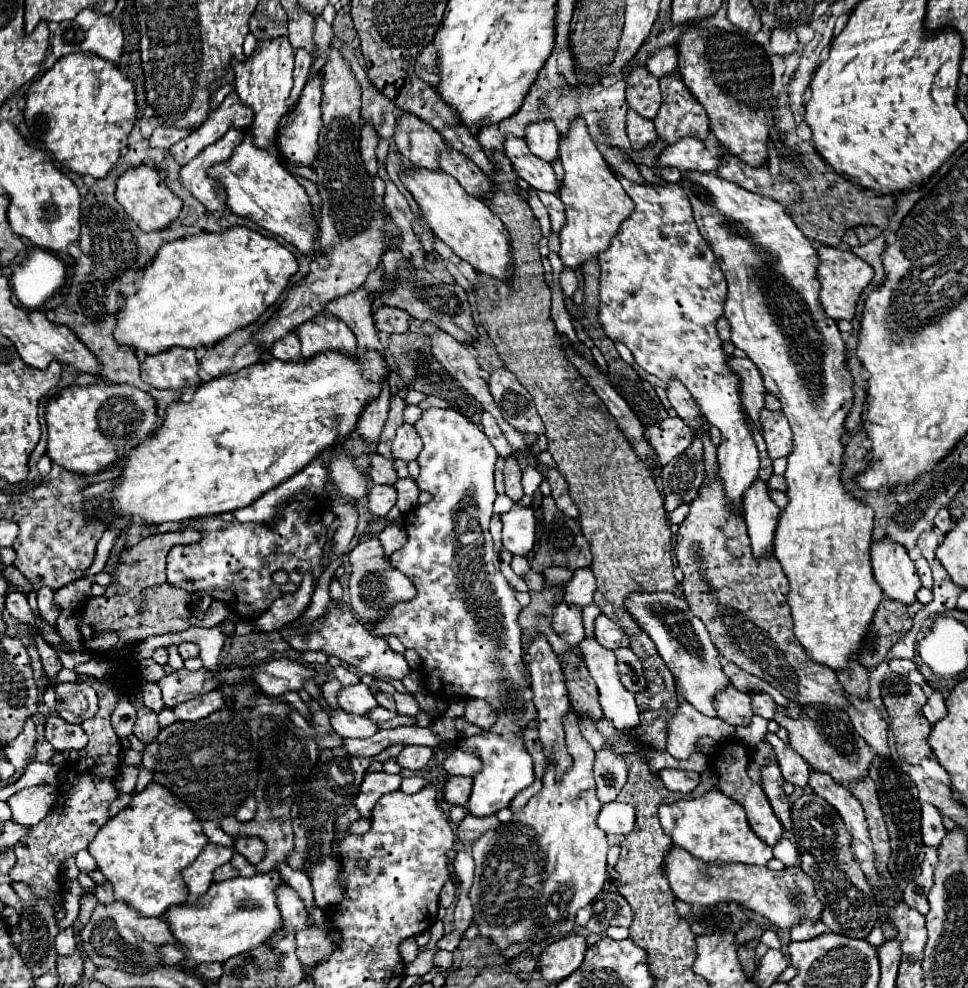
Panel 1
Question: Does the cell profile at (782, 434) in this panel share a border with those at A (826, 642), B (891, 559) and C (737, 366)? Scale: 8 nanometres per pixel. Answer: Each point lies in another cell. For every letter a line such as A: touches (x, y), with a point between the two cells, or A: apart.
A: touches (791, 431)
B: apart
C: touches (760, 421)

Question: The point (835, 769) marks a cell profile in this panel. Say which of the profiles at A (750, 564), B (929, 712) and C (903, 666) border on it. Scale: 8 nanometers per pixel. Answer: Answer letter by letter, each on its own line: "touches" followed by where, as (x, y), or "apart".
A: touches (824, 704)
B: apart
C: apart

